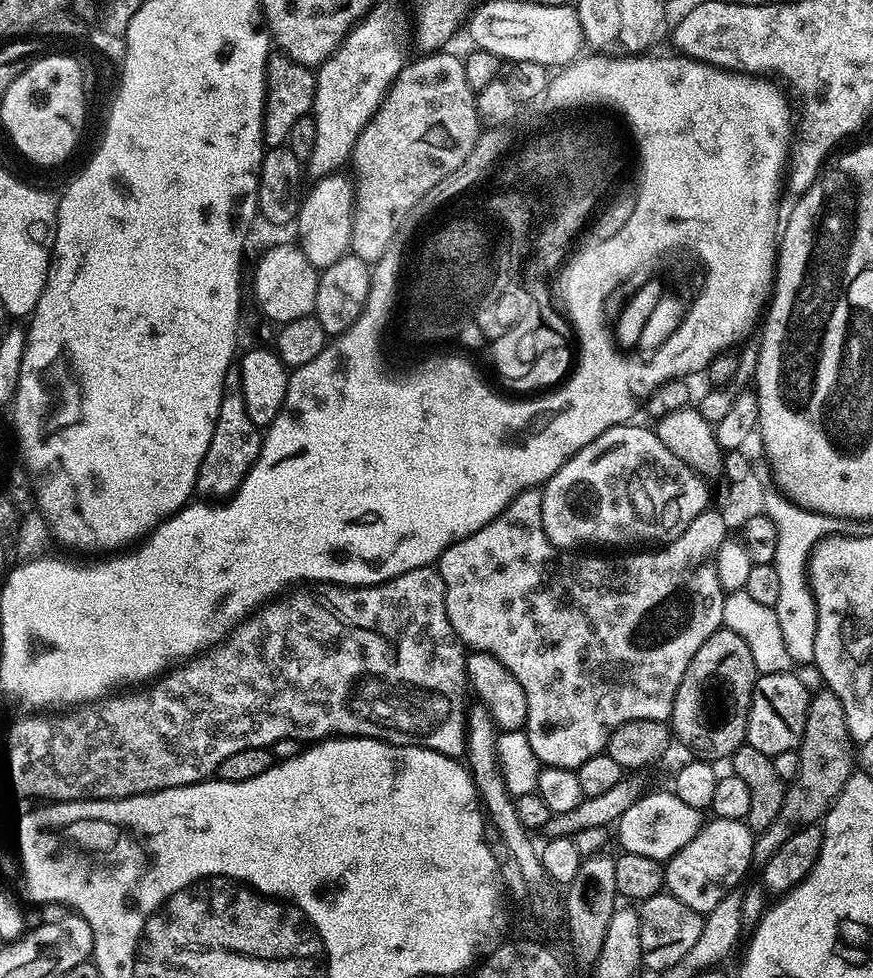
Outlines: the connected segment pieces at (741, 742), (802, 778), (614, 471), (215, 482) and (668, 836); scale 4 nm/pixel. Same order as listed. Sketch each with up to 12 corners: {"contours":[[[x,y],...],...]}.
{"contours":[[[720,627],[698,646],[671,735],[701,757],[748,738],[750,646]],[[813,691],[798,774],[752,842],[763,866],[823,821],[854,771],[842,702]],[[619,424],[546,481],[557,550],[676,540],[708,484]],[[229,370],[196,492],[227,498],[260,457],[261,429]],[[651,792],[616,821],[623,851],[666,862],[700,833],[702,812]]]}

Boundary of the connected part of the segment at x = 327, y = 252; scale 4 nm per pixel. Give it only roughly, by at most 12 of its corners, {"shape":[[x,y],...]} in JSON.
{"shape":[[315,181],[300,201],[298,247],[318,270],[352,246],[354,184]]}

